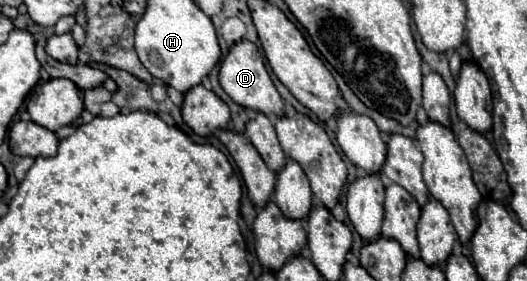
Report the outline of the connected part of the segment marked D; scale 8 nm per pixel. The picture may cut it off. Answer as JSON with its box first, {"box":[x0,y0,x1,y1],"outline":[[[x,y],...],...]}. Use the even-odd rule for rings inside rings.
{"box":[218,39,284,117],"outline":[[[242,39],[230,47],[228,55],[220,63],[220,75],[218,77],[220,77],[222,89],[230,95],[230,99],[234,103],[238,103],[246,109],[252,109],[252,111],[274,115],[274,117],[284,115],[284,105],[280,99],[280,93],[276,91],[276,87],[274,87],[274,83],[272,83],[272,79],[264,67],[264,59],[252,41]]]}

